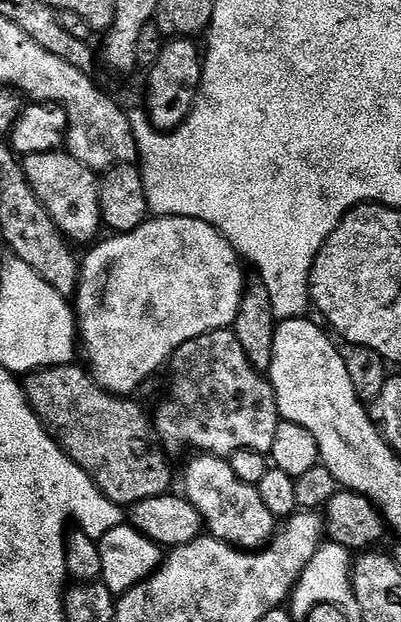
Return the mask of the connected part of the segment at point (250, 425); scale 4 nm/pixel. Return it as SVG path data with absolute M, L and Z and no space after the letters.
M216 329L186 342L172 356L171 368L168 393L165 394L156 416L154 412L156 435L165 449L192 447L196 448L192 450L225 458L231 458L235 452L242 450L271 453L274 434L281 422L272 381L252 365L250 358L246 358L246 350L242 350L242 342L238 342L235 331Z

